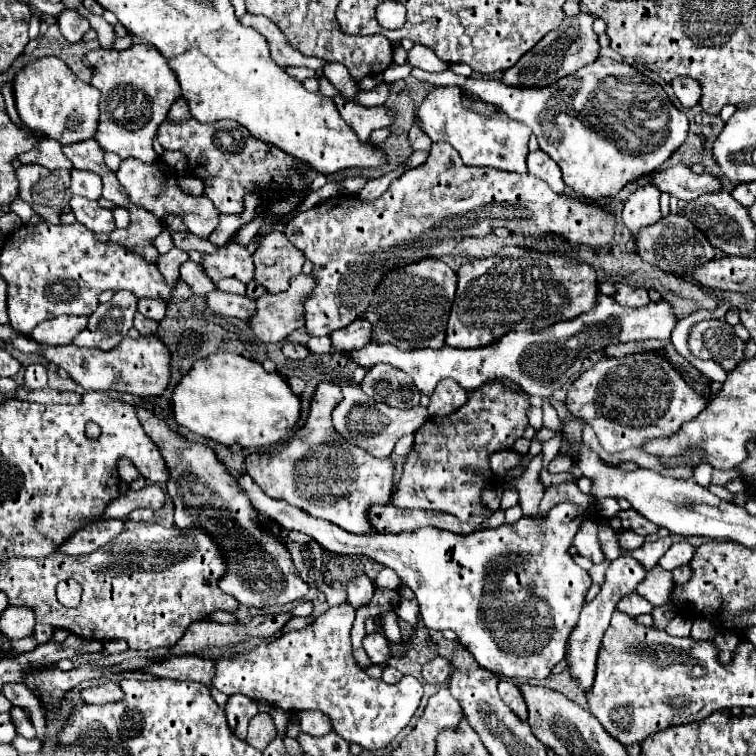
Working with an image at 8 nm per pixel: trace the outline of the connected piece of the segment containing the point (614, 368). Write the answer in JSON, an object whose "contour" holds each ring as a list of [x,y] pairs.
{"contour":[[[672,343],[664,347],[664,355],[666,357],[658,353],[638,353],[618,359],[604,355],[568,389],[568,411],[586,419],[608,453],[620,453],[626,447],[642,447],[646,439],[670,437],[706,407],[708,397],[698,395],[698,391],[694,391],[684,379],[682,371],[674,367],[674,363],[686,369],[686,375],[692,379],[706,379],[706,383],[710,383],[710,379],[688,363]]]}

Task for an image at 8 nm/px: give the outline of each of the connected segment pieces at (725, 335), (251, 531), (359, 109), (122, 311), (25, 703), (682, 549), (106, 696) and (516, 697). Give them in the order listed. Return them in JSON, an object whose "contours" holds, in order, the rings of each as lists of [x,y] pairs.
{"contours":[[[[700,321],[700,323],[696,323],[690,329],[688,349],[698,359],[720,361],[726,371],[732,371],[744,359],[744,341],[740,337],[736,337],[732,325],[728,325],[726,321]]],[[[136,407],[136,415],[146,429],[146,435],[160,449],[170,469],[170,479],[166,485],[168,495],[176,505],[176,527],[204,527],[216,535],[224,549],[228,571],[220,581],[220,589],[238,599],[238,603],[256,609],[266,605],[286,605],[300,601],[308,593],[308,585],[294,571],[290,553],[278,537],[258,527],[258,513],[250,505],[248,497],[240,493],[236,477],[226,471],[226,467],[216,459],[214,451],[204,443],[188,441],[180,433],[172,431],[160,417],[156,417],[144,407]]],[[[340,95],[334,97],[334,103],[342,115],[342,119],[356,131],[358,139],[368,141],[370,133],[380,127],[388,127],[394,119],[394,113],[384,107],[364,107],[354,101],[346,101]]],[[[130,291],[114,293],[112,301],[104,303],[90,315],[88,327],[74,337],[76,347],[94,347],[102,351],[110,351],[116,347],[132,327],[132,319],[136,313],[136,295]]],[[[6,683],[4,685],[4,697],[14,703],[16,707],[22,707],[26,711],[30,711],[32,723],[34,727],[40,727],[40,731],[36,731],[40,741],[46,741],[46,719],[44,719],[44,711],[36,699],[36,695],[32,691],[28,691],[28,687],[24,683]]],[[[680,541],[680,543],[674,543],[662,555],[660,567],[664,567],[664,569],[676,569],[676,567],[682,567],[682,565],[690,563],[692,557],[694,557],[694,547],[688,541]]],[[[108,681],[104,685],[98,685],[98,687],[90,687],[90,689],[82,689],[82,699],[86,703],[96,703],[96,705],[104,705],[104,703],[116,703],[118,699],[122,699],[122,689]]],[[[500,681],[498,684],[498,691],[502,701],[518,715],[518,719],[528,719],[526,715],[526,703],[518,691],[518,687],[512,681]]]]}

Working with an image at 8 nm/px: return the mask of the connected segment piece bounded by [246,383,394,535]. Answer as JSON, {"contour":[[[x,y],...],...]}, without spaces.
{"contour":[[[320,383],[312,397],[304,427],[298,429],[288,443],[248,455],[246,467],[248,475],[272,499],[282,499],[314,517],[342,527],[344,531],[366,535],[372,533],[366,511],[372,503],[388,503],[394,485],[394,465],[390,459],[376,459],[364,449],[338,437],[330,419],[338,399],[342,399],[338,385]]]}

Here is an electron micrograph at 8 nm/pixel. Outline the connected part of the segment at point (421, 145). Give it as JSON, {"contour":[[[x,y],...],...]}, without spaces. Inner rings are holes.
{"contour":[[[410,127],[410,131],[408,131],[408,143],[410,143],[410,147],[414,149],[414,151],[430,151],[430,147],[432,147],[432,141],[430,141],[430,137],[426,137],[426,133],[424,131],[420,131],[418,127]]]}

